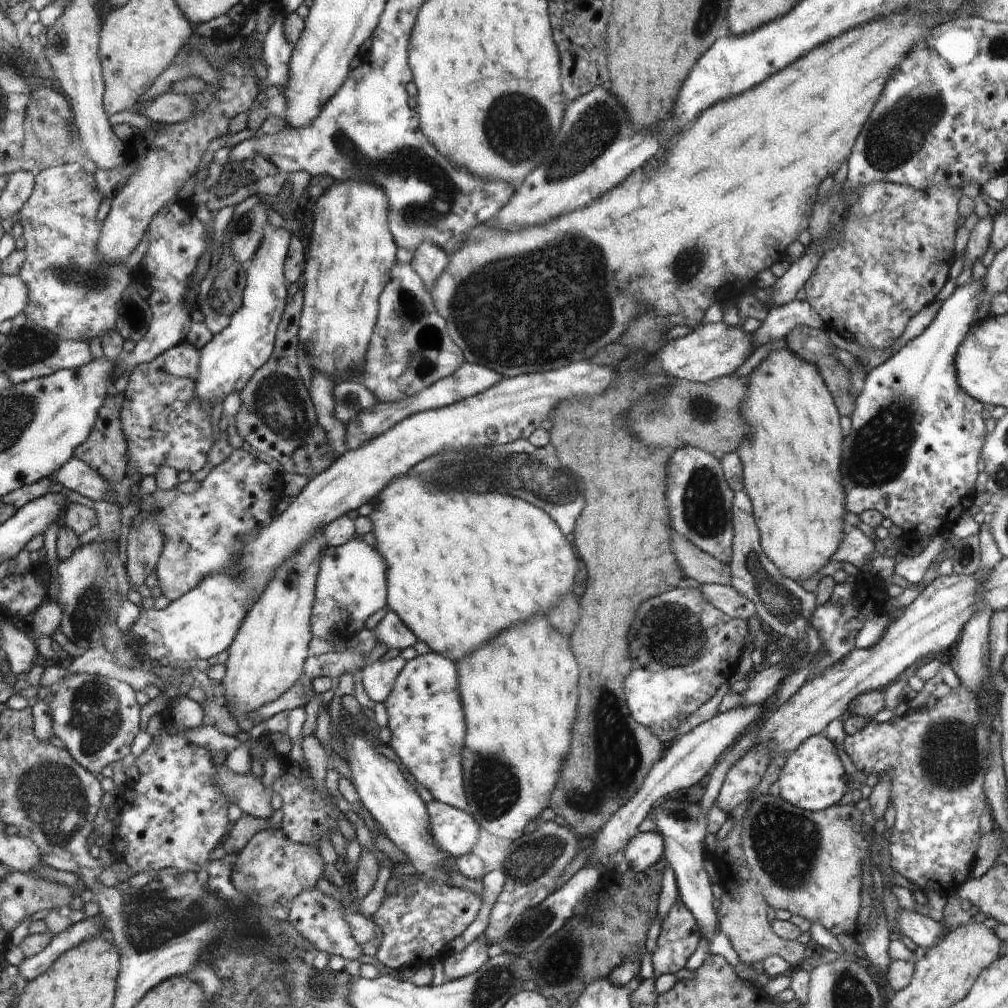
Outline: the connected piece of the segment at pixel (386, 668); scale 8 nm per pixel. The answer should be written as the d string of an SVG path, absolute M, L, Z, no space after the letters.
M402 656L392 660L380 659L365 666L362 671L362 684L366 694L376 703L385 703L390 695L398 674L406 662Z

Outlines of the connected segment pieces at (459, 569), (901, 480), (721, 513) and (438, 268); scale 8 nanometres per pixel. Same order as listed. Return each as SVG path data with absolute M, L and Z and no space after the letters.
M403 476L391 481L377 495L377 499L374 510L367 517L372 521L371 533L376 539L374 548L388 567L388 604L390 609L409 627L418 641L425 642L434 653L444 655L445 658L452 659L454 662L458 662L473 651L480 649L486 640L495 638L498 632L525 622L538 613L546 615L553 609L556 602L562 600L574 586L576 556L574 556L570 542L564 538L564 532L544 510L536 508L516 496L508 496L508 494L498 491L476 494L476 492L461 492L452 489L438 490L438 488L426 484L420 476L414 476L414 478Z
M970 280L968 284L957 286L950 294L950 297L943 302L940 311L936 313L936 317L932 323L917 338L910 340L905 346L902 346L893 356L886 360L880 366L876 366L867 373L863 390L861 394L856 396L853 412L851 413L850 431L846 434L846 439L841 443L841 486L845 495L845 512L860 515L864 510L873 509L880 512L883 518L890 519L894 526L900 528L904 533L910 534L916 539L916 543L922 546L922 549L929 544L929 541L936 535L941 534L940 530L945 528L946 520L948 524L954 522L956 518L960 518L960 514L964 512L964 508L968 504L972 504L975 500L977 492L974 490L974 480L978 476L978 460L980 460L980 450L984 449L986 428L984 428L984 420L982 420L982 404L976 399L971 398L965 391L961 390L961 386L957 380L956 357L957 350L961 347L961 343L965 340L965 333L971 328L973 321L977 318L979 307L983 300L985 287L983 280Z
M684 446L674 450L666 470L670 486L666 486L666 506L670 506L670 520L677 534L687 537L700 551L720 563L728 563L732 556L733 490L725 479L720 460L704 449Z
M428 240L423 241L415 251L414 258L410 264L424 282L428 292L432 291L437 277L446 269L448 265L447 258L448 256L442 248Z

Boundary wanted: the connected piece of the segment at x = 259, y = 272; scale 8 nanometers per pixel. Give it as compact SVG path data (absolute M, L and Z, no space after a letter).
M271 227L265 230L246 272L247 284L242 309L231 318L231 326L201 350L201 366L195 392L204 411L210 411L220 402L224 403L230 394L242 393L257 371L273 357L277 327L282 321L280 316L283 316L282 310L285 310L286 304L282 266L288 256L290 234L284 228Z

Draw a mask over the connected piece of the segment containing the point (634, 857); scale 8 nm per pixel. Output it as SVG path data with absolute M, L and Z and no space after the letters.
M656 831L638 833L625 847L624 854L629 865L637 871L647 870L663 858L663 839Z

